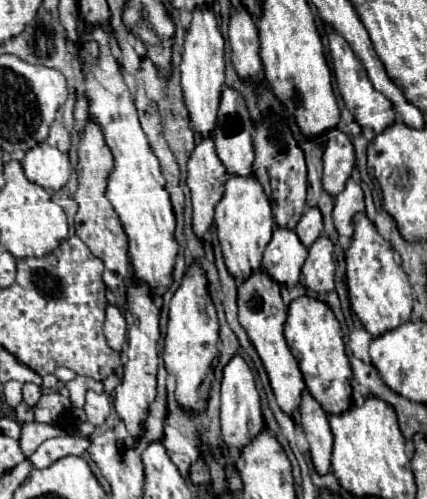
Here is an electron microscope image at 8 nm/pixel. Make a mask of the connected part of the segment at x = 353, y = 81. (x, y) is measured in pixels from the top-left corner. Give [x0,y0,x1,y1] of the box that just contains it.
[329,32,397,134]

